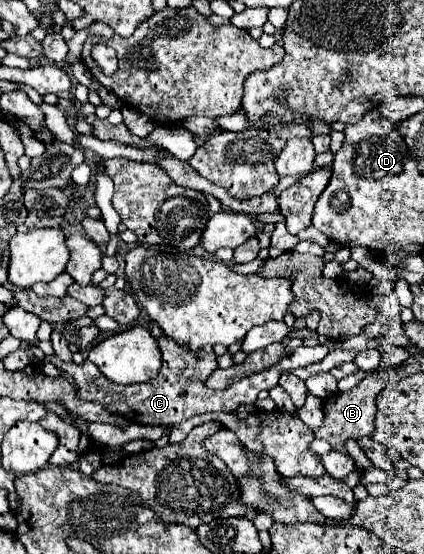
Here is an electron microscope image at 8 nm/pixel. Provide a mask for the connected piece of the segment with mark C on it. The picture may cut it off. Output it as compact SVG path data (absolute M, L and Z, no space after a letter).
M159 326L151 328L153 338L157 340L161 354L163 354L163 366L159 370L159 374L143 384L131 384L131 386L119 386L113 382L107 382L107 378L97 370L97 366L89 360L85 360L83 364L65 364L61 366L75 382L77 388L77 398L83 402L95 402L101 404L107 412L123 416L129 424L145 424L145 426L165 426L165 424L179 424L195 414L207 414L207 412L233 412L239 404L255 404L257 394L261 390L271 390L273 386L277 386L279 376L285 372L291 372L295 368L303 368L309 366L313 362L323 360L329 352L319 344L315 348L307 348L301 346L297 348L291 356L285 356L277 366L271 366L263 372L251 374L249 378L241 378L235 384L227 386L225 390L213 390L205 386L205 380L211 376L211 372L215 372L217 366L217 356L213 352L211 346L205 346L203 350L187 350L187 346L177 344L173 338L167 338Z

